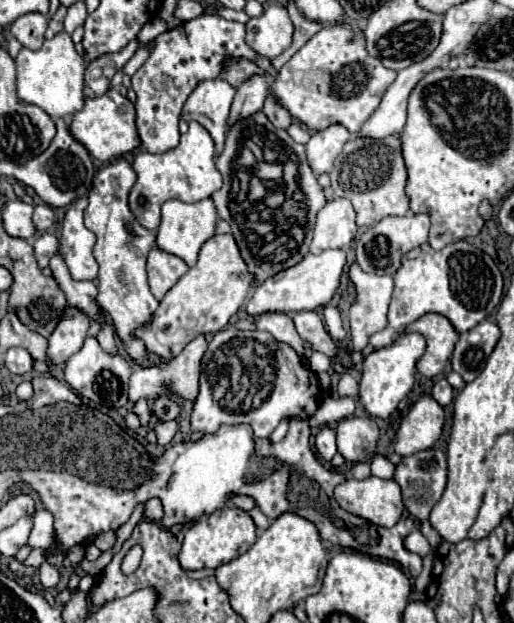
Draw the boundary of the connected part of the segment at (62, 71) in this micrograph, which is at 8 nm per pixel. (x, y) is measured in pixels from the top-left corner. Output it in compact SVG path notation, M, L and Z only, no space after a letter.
M66 31L58 33L52 39L46 39L38 51L24 47L16 57L18 97L30 105L38 105L52 117L72 115L84 105L84 69L86 61L76 53L74 43Z

